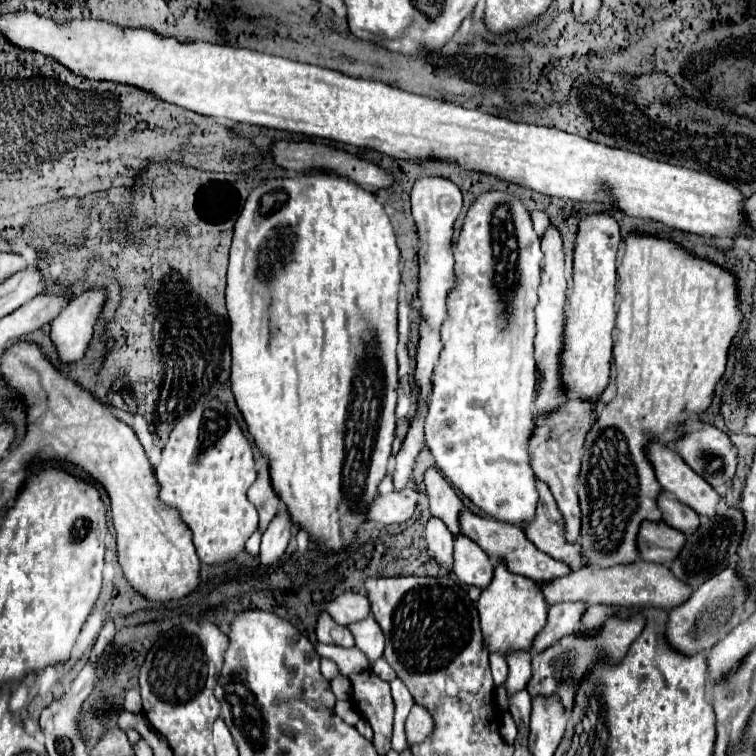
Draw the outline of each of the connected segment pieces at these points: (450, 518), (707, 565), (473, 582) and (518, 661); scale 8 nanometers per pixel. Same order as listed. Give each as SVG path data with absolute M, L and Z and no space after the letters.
M428 468L424 472L424 486L430 496L432 516L438 516L452 534L458 534L458 514L462 510L462 502L452 484L448 484L448 480L444 480L444 476L436 468Z
M726 502L720 504L718 512L724 512L724 514L718 514L712 518L708 518L708 516L700 518L698 530L686 538L684 548L680 550L676 560L672 560L672 564L668 566L672 570L672 574L678 576L678 580L684 580L684 584L688 584L692 590L696 590L700 584L704 584L712 576L720 574L730 562L736 560L736 552L738 552L740 540L744 536L746 520L738 506L728 506Z
M462 532L454 536L454 574L464 584L478 588L486 588L494 574L488 554Z
M518 652L516 656L508 654L506 662L508 662L510 672L508 672L506 684L502 684L496 689L496 703L498 705L500 700L504 700L504 692L508 692L508 694L520 692L520 690L524 690L528 686L530 678L532 678L532 656L530 656L530 652Z

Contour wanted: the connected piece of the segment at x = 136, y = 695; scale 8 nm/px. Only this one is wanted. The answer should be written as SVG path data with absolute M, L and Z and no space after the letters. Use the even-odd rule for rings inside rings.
M132 688L132 690L126 694L124 708L130 710L130 712L136 712L136 714L142 710L142 700L140 700L140 690L138 690L138 688Z

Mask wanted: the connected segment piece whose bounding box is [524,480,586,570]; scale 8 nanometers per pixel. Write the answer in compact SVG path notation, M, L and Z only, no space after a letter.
M538 480L538 490L540 490L540 502L538 502L536 520L532 524L526 524L526 528L524 528L528 540L532 540L538 550L546 552L554 560L566 562L570 566L570 570L584 568L586 558L582 554L582 544L580 544L580 540L566 542L564 516L558 510L548 484Z

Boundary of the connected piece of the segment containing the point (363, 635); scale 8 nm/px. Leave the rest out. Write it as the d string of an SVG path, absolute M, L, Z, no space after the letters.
M370 616L370 620L366 618L364 622L352 624L350 632L354 634L356 646L366 654L366 658L368 658L370 664L374 664L376 660L382 658L384 636L382 636L382 630L380 630L380 626L376 624L376 620L372 616Z

